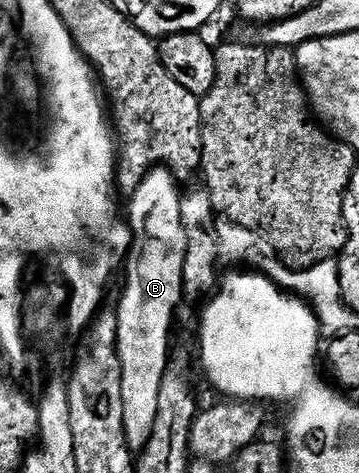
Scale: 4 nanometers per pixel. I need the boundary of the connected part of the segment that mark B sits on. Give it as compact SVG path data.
M168 169L148 171L141 183L131 193L127 222L137 256L129 267L121 300L115 304L117 313L117 352L123 369L123 429L130 451L140 453L149 443L155 429L155 413L159 413L159 385L163 385L163 373L169 364L169 334L173 331L173 314L183 300L185 286L185 250L188 247L183 218L183 191L177 188L179 180Z

